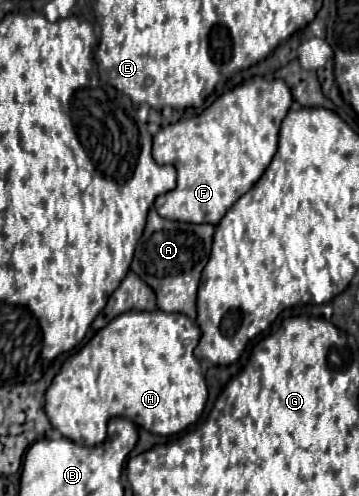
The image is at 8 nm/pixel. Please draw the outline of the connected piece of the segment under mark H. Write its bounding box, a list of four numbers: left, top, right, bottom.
[45,310,207,446]

